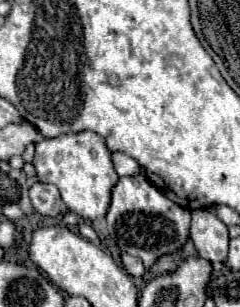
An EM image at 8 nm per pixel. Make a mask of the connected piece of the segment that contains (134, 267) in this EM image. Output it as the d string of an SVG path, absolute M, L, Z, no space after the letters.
M123 252L123 254L121 254L121 262L123 262L123 268L125 268L133 278L141 278L141 276L143 276L145 268L143 268L143 262L141 262L139 258L129 256L127 252Z

